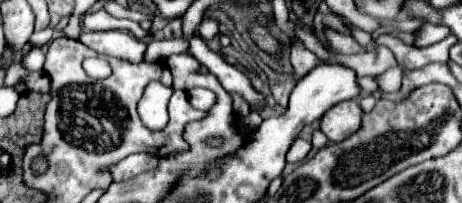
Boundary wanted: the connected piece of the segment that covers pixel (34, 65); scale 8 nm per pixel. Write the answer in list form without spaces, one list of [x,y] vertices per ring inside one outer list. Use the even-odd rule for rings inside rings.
[[[33,47],[29,53],[23,55],[21,65],[23,69],[31,69],[31,71],[41,71],[43,69],[43,61],[45,61],[45,53],[39,47]]]

